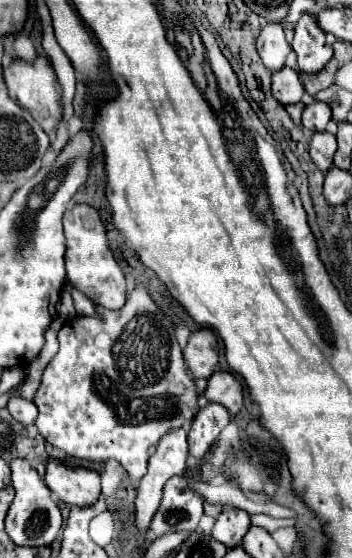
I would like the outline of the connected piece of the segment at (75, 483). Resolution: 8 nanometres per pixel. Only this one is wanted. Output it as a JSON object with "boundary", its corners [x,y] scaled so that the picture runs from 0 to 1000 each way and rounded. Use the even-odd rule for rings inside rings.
{"boundary":[[[139,824],[128,842],[128,867],[168,896],[196,907],[247,907],[264,903],[281,885],[281,849],[236,835],[190,835],[168,824]]]}

